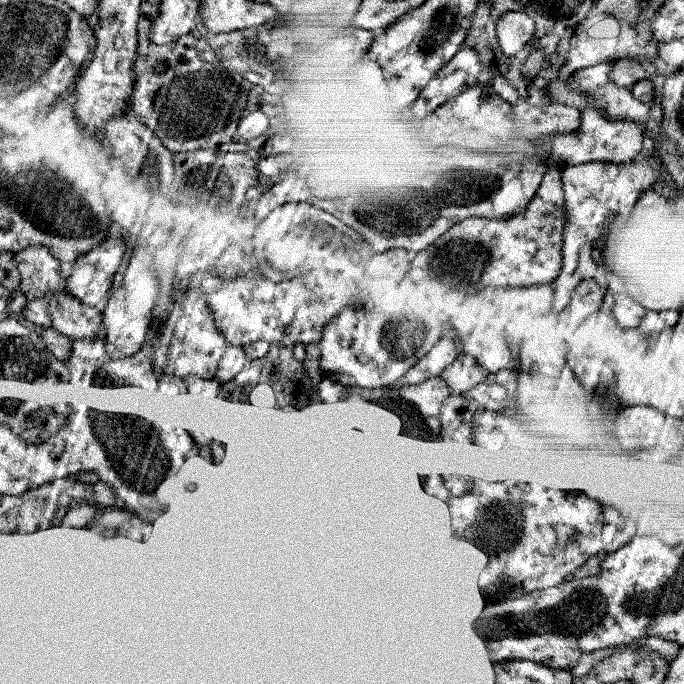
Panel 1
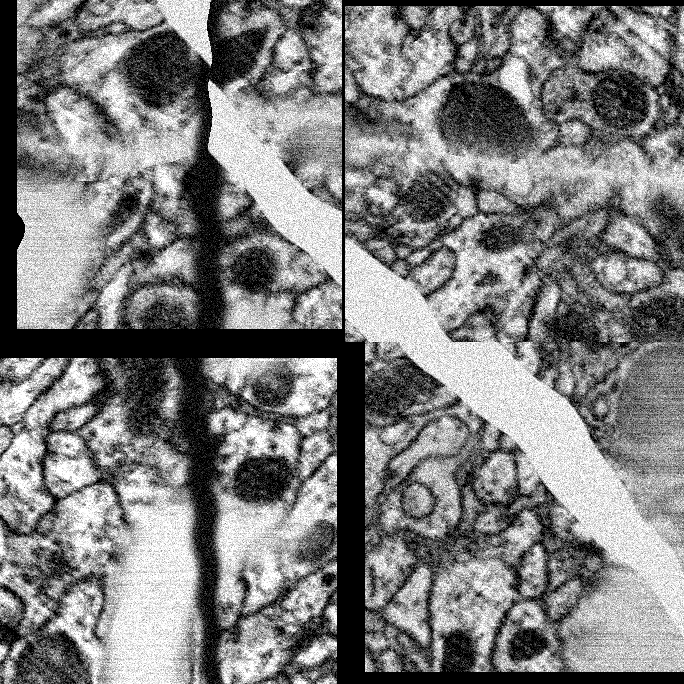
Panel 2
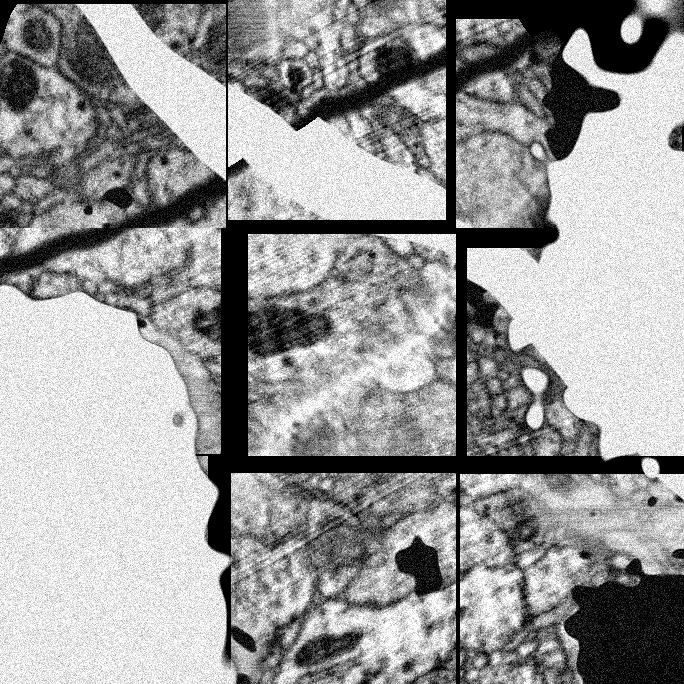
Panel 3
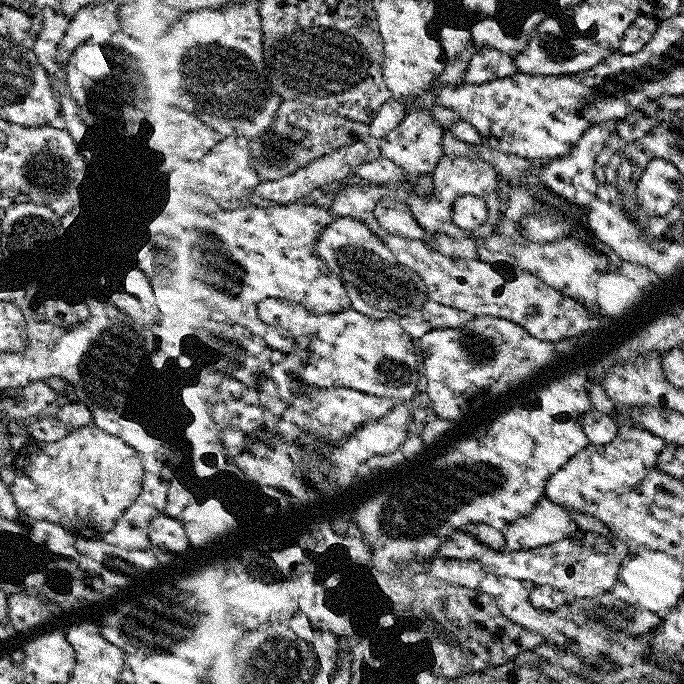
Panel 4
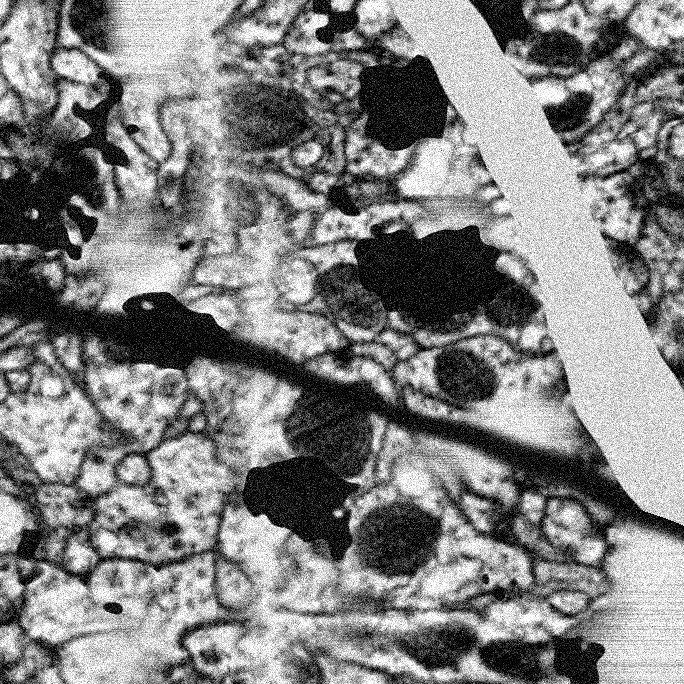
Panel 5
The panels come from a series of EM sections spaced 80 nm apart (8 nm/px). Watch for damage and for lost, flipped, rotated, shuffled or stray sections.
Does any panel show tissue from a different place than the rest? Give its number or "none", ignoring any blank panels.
3

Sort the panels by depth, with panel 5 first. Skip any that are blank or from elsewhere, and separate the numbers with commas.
5, 1, 2, 4

